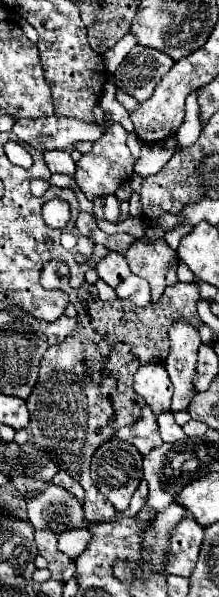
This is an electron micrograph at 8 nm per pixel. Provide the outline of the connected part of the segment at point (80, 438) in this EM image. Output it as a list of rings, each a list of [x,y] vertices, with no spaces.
[[[83,281],[83,285],[77,289],[69,287],[67,295],[69,295],[69,301],[77,309],[79,325],[75,327],[75,333],[71,333],[65,341],[57,345],[51,345],[47,353],[43,355],[43,361],[39,365],[39,381],[35,383],[35,389],[31,391],[27,399],[29,413],[31,413],[29,431],[31,431],[33,441],[41,445],[43,451],[47,453],[51,451],[51,459],[53,459],[53,449],[45,449],[45,447],[61,449],[57,457],[57,465],[61,471],[69,473],[71,477],[75,477],[75,481],[83,485],[85,489],[83,509],[85,509],[87,521],[109,521],[115,515],[115,507],[111,505],[111,501],[107,501],[107,497],[103,497],[103,493],[99,493],[99,489],[95,489],[95,481],[91,479],[87,465],[91,465],[93,453],[105,441],[109,441],[121,427],[135,423],[139,419],[139,413],[145,401],[133,391],[131,377],[143,361],[161,361],[161,363],[165,361],[169,353],[169,335],[167,335],[169,325],[177,321],[185,321],[193,325],[195,329],[203,325],[201,317],[197,315],[197,301],[201,301],[201,295],[199,295],[199,285],[195,281],[167,287],[161,299],[151,301],[147,307],[137,307],[137,305],[131,305],[131,301],[121,301],[121,299],[111,301],[111,303],[101,301],[95,285],[87,281]]]

